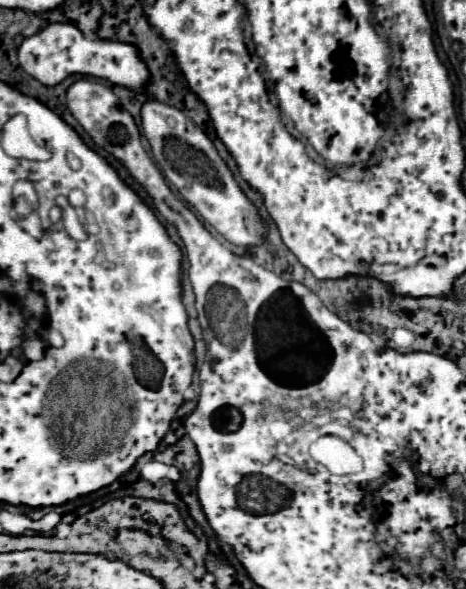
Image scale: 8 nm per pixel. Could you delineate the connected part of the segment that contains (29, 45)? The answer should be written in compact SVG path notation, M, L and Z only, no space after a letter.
M53 23L41 29L37 35L21 43L17 51L21 68L43 85L57 85L69 75L91 75L109 79L113 85L121 85L133 91L145 91L151 73L147 63L141 59L139 49L131 43L119 43L109 39L87 39L77 27Z

